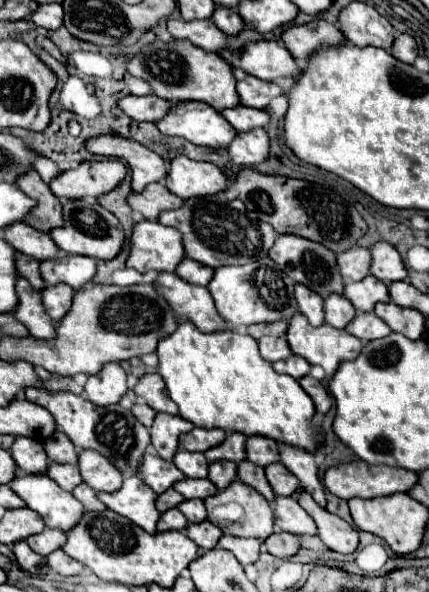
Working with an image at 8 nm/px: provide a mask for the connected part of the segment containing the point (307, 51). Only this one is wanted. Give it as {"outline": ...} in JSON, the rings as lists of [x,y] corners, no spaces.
{"outline":[[[315,18],[301,26],[291,26],[281,34],[285,48],[299,60],[307,60],[321,46],[341,46],[345,42],[341,30],[323,18]]]}

